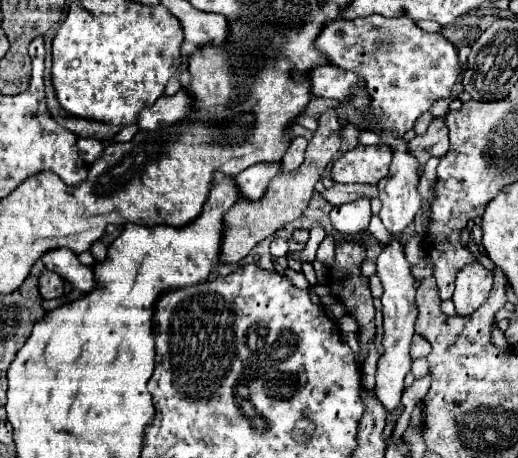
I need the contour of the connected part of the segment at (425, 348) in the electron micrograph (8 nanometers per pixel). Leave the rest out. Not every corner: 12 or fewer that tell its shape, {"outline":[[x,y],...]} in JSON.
{"outline":[[420,334],[412,340],[412,358],[430,354],[430,342]]}

